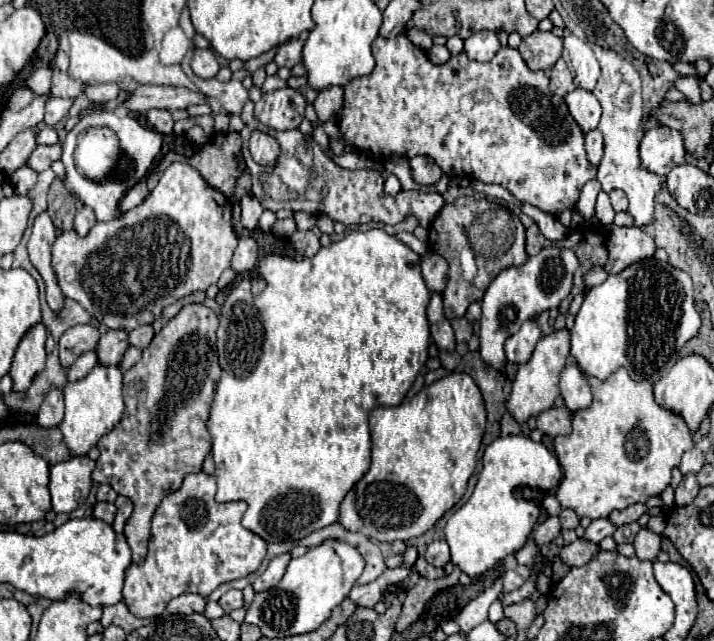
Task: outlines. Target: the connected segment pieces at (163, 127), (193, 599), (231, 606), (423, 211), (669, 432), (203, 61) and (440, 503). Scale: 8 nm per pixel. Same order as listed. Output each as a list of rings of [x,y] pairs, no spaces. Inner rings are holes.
[[[150,110],[148,114],[146,114],[146,118],[148,118],[148,122],[158,130],[158,132],[162,132],[162,134],[172,134],[172,126],[174,126],[174,120],[172,120],[172,116],[170,116],[170,112],[168,110]]]
[[[180,594],[172,598],[166,606],[170,614],[192,614],[192,612],[204,612],[206,600],[200,594]]]
[[[228,590],[220,600],[220,606],[224,608],[224,612],[228,614],[230,610],[236,610],[236,608],[242,608],[244,602],[242,602],[242,592],[240,590]]]
[[[248,100],[240,118],[244,120],[242,136],[242,156],[246,158],[248,170],[252,174],[252,194],[260,200],[264,210],[280,210],[290,208],[292,212],[304,210],[312,216],[328,216],[334,222],[342,222],[344,226],[356,226],[356,224],[368,224],[368,222],[382,222],[388,226],[394,226],[402,222],[408,214],[414,214],[420,222],[420,226],[428,228],[432,220],[438,216],[440,208],[444,206],[442,194],[426,194],[426,192],[398,192],[396,196],[384,194],[384,178],[382,172],[376,170],[348,170],[338,168],[314,142],[312,136],[304,136],[296,130],[276,132],[260,124],[254,116],[254,104]],[[254,130],[262,130],[270,136],[274,136],[280,142],[280,158],[272,166],[260,166],[252,160],[248,152],[248,138]]]
[[[624,368],[614,372],[608,380],[586,378],[594,400],[590,408],[574,412],[572,432],[568,436],[554,438],[554,452],[562,466],[562,480],[556,488],[556,498],[562,508],[572,508],[578,516],[608,518],[612,510],[624,510],[630,504],[646,502],[650,496],[660,496],[672,480],[672,470],[680,464],[680,456],[692,448],[694,434],[688,430],[684,418],[668,408],[662,408],[654,400],[652,384],[648,380],[632,380]]]
[[[194,48],[192,70],[194,70],[196,76],[200,76],[200,78],[214,78],[214,76],[218,74],[218,70],[220,70],[214,52],[212,52],[212,50],[200,50],[200,48]]]
[[[450,372],[434,384],[424,386],[418,396],[400,406],[374,408],[370,414],[372,466],[342,500],[338,522],[350,532],[360,530],[362,534],[378,542],[406,542],[410,538],[422,536],[446,510],[450,510],[464,496],[468,478],[476,468],[484,428],[486,408],[482,394],[476,382],[462,372]]]

